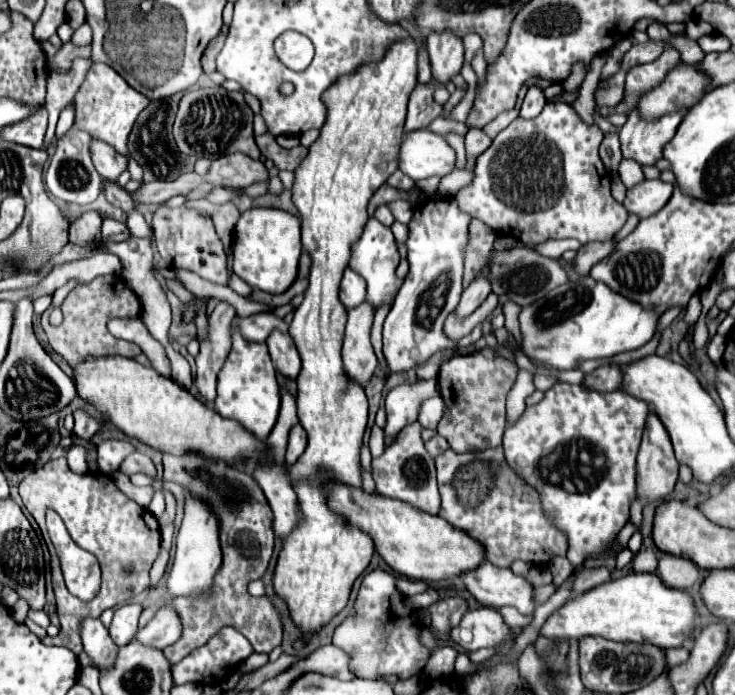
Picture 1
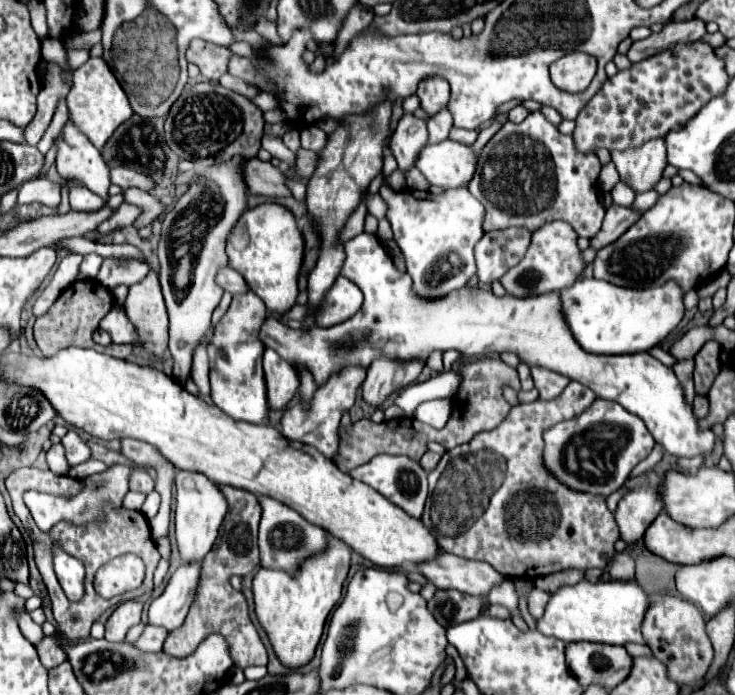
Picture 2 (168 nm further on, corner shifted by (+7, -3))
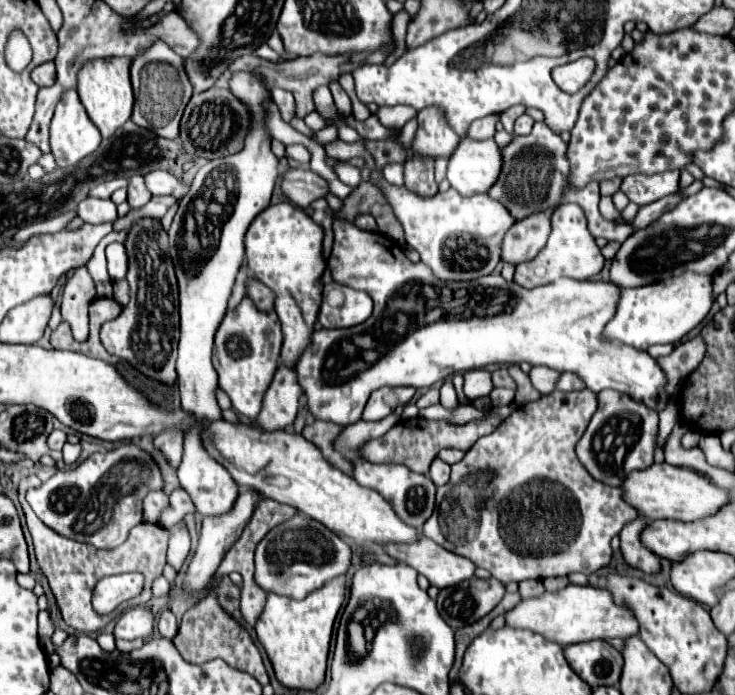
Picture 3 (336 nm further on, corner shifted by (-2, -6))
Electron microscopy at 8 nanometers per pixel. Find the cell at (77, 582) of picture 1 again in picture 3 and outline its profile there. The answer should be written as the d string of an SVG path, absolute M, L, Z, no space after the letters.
M122 445L108 453L94 453L82 465L68 473L56 473L46 483L26 493L26 501L30 503L32 511L60 535L92 543L94 547L116 547L122 545L130 533L130 529L142 523L142 499L148 491L162 489L162 475L148 453L140 451L136 445Z

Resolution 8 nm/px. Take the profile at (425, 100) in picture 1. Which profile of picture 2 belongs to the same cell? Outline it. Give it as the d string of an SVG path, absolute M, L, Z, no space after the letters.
M403 114L391 138L391 152L399 164L399 170L407 172L415 168L417 156L425 144L427 144L425 120L419 120L411 114Z

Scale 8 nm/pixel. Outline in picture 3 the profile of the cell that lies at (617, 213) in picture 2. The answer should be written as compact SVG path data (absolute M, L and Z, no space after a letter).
M680 195L662 197L662 199L654 201L654 203L640 207L638 213L636 213L636 217L632 221L628 221L628 223L634 227L634 231L640 231L640 229L648 227L652 221L656 221L662 213L666 213L674 205L678 205L678 201L680 201Z

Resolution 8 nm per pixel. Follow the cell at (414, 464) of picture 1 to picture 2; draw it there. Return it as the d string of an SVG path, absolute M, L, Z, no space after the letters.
M381 454L381 456L371 458L367 464L353 468L349 474L355 480L361 480L361 482L369 484L371 488L375 488L379 494L383 494L389 502L393 502L395 506L405 510L409 516L421 518L425 500L427 500L427 472L419 466L419 462L413 462L411 458L405 458L405 456Z

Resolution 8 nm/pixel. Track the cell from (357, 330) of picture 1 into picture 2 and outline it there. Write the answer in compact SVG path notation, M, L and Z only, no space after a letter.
M351 366L349 370L343 370L341 376L331 376L325 386L317 388L307 408L301 402L287 408L283 418L281 418L283 436L289 438L289 440L295 440L295 442L315 446L321 454L325 454L327 458L333 458L337 454L337 448L339 448L337 428L339 428L339 422L341 422L341 414L343 414L343 410L349 410L353 406L355 394L357 394L361 382L365 380L365 374L367 374L365 368Z

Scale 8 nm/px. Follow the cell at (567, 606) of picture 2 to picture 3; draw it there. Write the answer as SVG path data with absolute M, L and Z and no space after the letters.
M572 583L556 593L546 591L542 597L520 601L512 611L506 613L506 625L530 629L534 633L544 635L550 641L556 641L562 647L592 639L628 639L638 635L638 621L626 605L614 601L610 591Z

